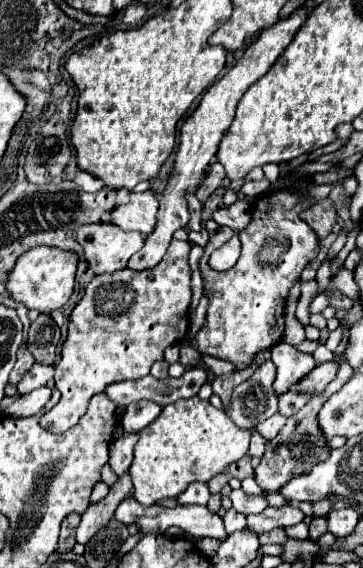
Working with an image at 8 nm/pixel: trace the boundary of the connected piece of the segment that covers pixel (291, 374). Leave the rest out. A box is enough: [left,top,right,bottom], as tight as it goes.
[272,343,314,395]

